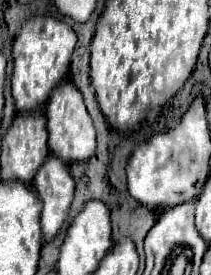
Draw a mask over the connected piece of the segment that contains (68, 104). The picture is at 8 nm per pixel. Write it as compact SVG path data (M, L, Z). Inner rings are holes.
M70 80L60 82L60 86L52 90L52 98L48 100L44 114L48 120L46 122L48 124L48 146L56 158L62 158L66 164L74 164L74 162L84 162L94 154L96 132L92 126L92 118L86 112L80 92L76 90L76 86L72 86Z

